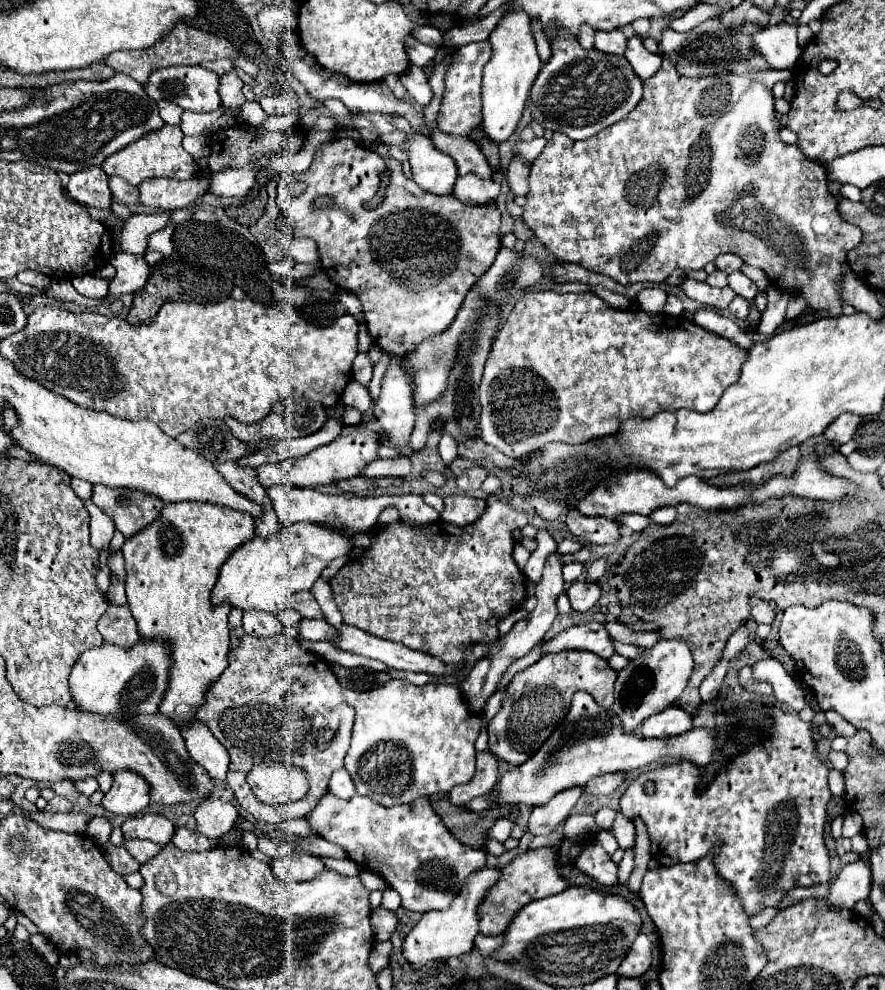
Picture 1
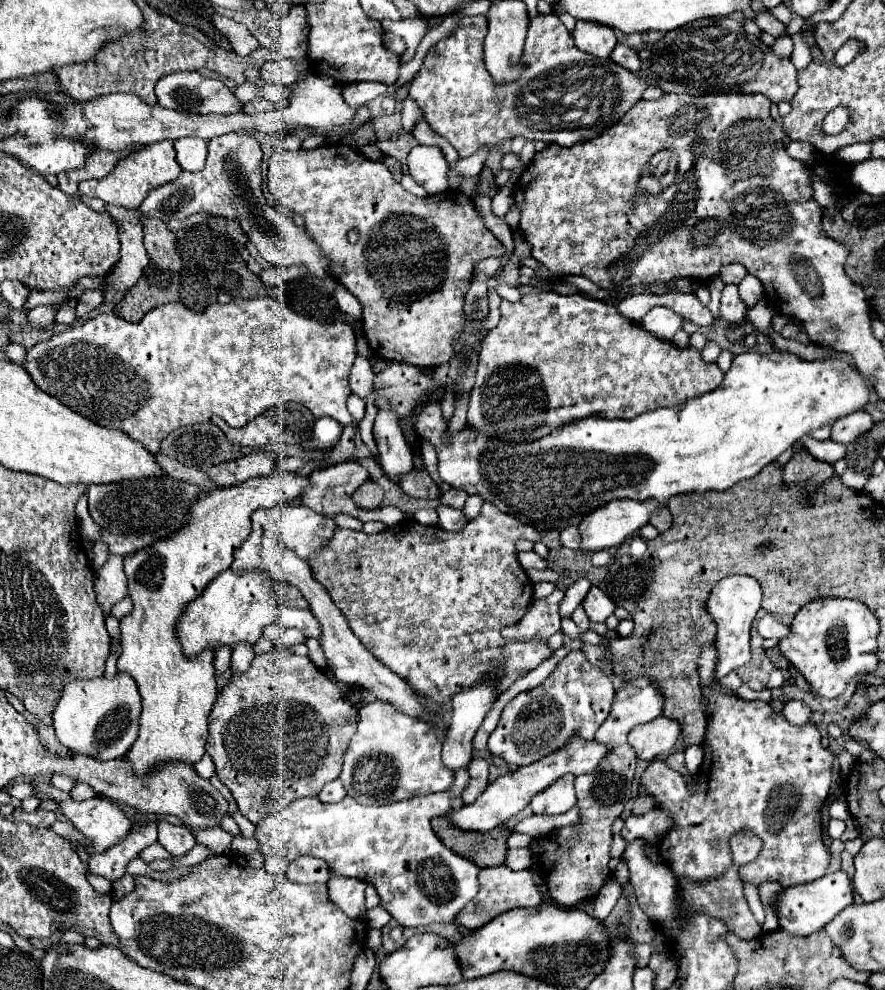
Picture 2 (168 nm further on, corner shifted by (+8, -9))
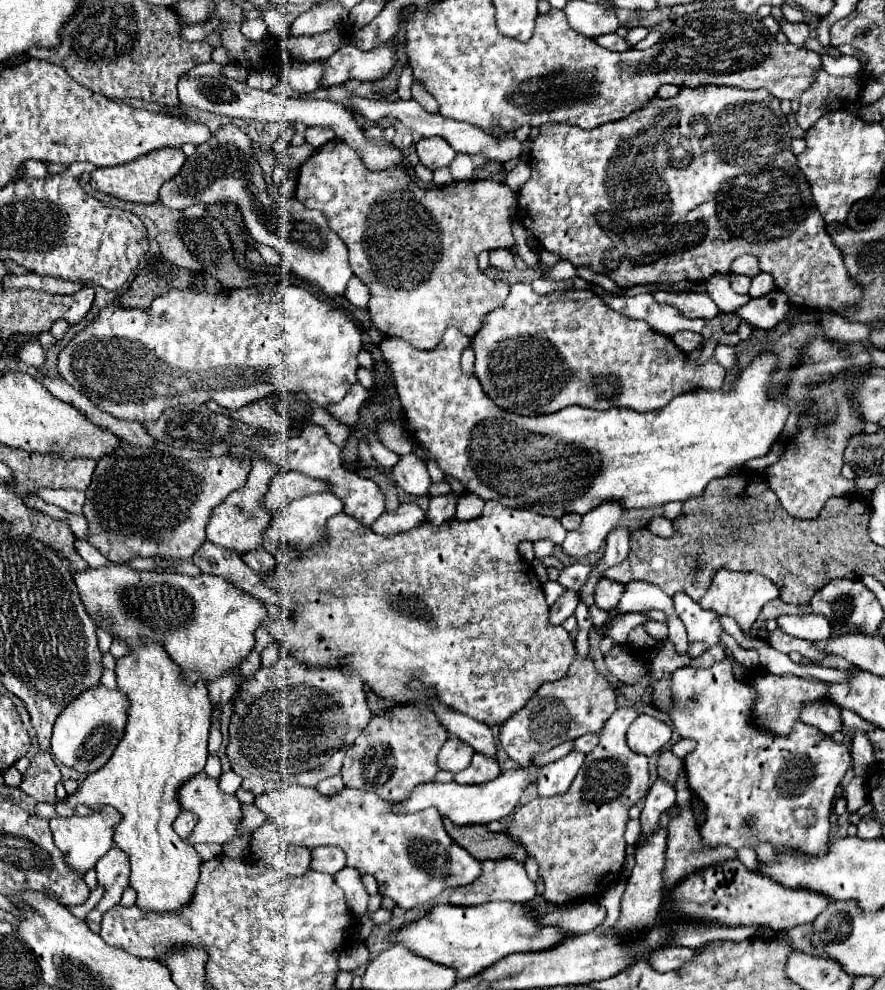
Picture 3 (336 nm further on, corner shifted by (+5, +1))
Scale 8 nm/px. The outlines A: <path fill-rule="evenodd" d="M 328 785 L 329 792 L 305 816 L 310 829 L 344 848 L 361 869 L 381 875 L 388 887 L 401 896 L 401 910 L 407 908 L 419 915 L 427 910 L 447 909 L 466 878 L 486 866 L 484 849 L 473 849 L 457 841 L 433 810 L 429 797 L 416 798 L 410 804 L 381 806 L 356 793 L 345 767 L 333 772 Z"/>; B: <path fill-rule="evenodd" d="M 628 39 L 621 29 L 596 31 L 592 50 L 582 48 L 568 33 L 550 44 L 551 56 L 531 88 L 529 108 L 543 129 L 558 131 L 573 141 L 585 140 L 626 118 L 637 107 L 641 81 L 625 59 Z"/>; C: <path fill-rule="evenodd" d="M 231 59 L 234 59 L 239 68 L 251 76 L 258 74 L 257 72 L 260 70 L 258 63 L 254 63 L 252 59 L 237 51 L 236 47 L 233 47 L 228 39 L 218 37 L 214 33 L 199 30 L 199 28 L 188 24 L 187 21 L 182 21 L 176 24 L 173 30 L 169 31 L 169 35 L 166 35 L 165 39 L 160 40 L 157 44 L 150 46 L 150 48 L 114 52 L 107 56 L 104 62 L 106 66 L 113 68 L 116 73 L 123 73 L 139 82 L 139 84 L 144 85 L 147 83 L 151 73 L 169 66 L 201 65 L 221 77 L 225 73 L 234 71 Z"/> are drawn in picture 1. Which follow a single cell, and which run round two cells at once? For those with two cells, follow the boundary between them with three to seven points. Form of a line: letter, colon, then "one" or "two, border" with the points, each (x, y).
A: two, border (329, 792), (342, 798), (350, 797), (356, 793)
B: two, border (595, 48), (604, 53), (623, 56)
C: two, border (230, 60), (228, 58), (217, 58), (205, 60), (200, 64)

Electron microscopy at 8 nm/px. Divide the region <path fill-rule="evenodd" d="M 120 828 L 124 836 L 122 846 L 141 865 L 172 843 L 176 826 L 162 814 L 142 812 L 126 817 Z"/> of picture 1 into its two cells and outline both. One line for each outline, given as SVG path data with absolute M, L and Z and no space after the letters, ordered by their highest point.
M142 812L126 817L120 828L125 838L150 840L164 847L172 843L176 826L162 814Z
M123 838L122 846L127 849L127 853L135 858L139 865L145 864L150 858L154 858L162 849L161 846L150 840L137 838Z

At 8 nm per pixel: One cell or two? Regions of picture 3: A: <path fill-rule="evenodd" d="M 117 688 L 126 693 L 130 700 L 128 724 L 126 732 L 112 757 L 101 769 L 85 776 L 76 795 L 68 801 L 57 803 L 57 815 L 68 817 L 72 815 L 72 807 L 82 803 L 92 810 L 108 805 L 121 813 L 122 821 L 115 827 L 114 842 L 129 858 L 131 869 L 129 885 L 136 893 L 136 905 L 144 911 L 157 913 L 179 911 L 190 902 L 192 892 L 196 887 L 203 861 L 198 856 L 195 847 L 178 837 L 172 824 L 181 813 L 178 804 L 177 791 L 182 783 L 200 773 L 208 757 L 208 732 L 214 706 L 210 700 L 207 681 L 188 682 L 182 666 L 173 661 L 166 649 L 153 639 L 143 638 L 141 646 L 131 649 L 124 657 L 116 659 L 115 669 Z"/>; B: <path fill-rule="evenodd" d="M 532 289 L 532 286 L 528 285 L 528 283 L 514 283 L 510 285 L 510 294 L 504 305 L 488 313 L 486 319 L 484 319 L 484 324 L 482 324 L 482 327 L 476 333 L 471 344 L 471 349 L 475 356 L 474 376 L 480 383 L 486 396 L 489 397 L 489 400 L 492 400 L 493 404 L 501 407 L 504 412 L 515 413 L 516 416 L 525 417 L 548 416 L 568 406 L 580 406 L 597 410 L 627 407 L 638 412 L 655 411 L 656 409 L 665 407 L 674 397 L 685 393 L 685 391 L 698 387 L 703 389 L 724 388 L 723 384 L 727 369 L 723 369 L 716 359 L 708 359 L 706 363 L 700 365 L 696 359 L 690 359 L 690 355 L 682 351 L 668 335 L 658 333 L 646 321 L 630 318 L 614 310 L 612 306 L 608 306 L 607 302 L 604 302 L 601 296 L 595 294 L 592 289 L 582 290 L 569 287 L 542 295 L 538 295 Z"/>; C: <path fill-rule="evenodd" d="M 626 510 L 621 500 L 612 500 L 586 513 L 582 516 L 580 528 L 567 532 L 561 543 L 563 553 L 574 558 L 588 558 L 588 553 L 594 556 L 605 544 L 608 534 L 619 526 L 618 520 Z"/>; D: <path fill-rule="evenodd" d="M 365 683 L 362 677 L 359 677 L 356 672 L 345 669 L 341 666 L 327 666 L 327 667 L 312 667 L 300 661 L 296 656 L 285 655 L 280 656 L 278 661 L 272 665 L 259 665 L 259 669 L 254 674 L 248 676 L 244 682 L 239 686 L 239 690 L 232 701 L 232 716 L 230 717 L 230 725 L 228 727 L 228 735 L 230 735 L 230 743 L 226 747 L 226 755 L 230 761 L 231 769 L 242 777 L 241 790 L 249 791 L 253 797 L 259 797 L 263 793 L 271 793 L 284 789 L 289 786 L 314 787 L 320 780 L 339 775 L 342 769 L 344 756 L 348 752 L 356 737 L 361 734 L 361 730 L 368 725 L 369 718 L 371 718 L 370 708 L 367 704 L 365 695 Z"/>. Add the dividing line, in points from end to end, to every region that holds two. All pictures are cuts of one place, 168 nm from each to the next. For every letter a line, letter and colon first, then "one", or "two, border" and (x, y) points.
A: one
B: one
C: one
D: one

